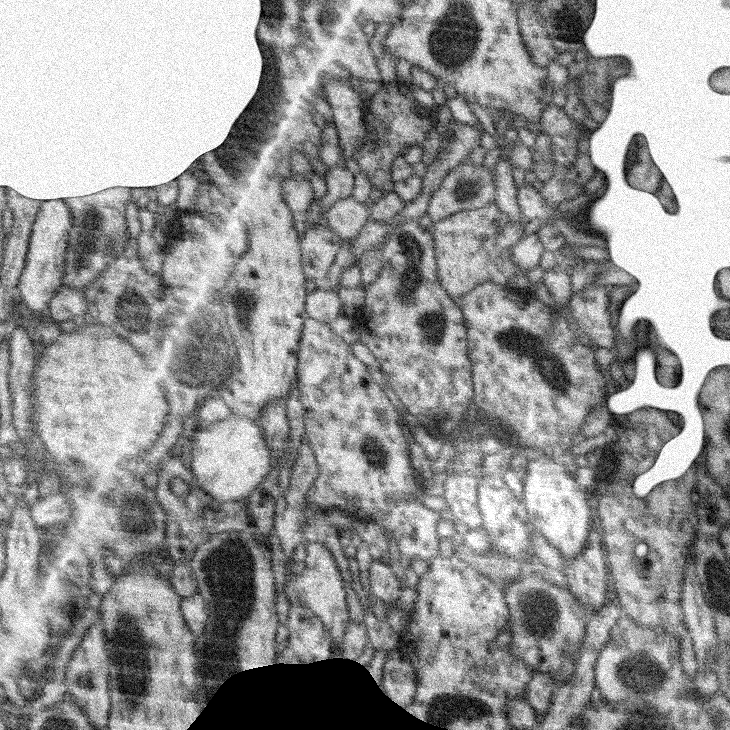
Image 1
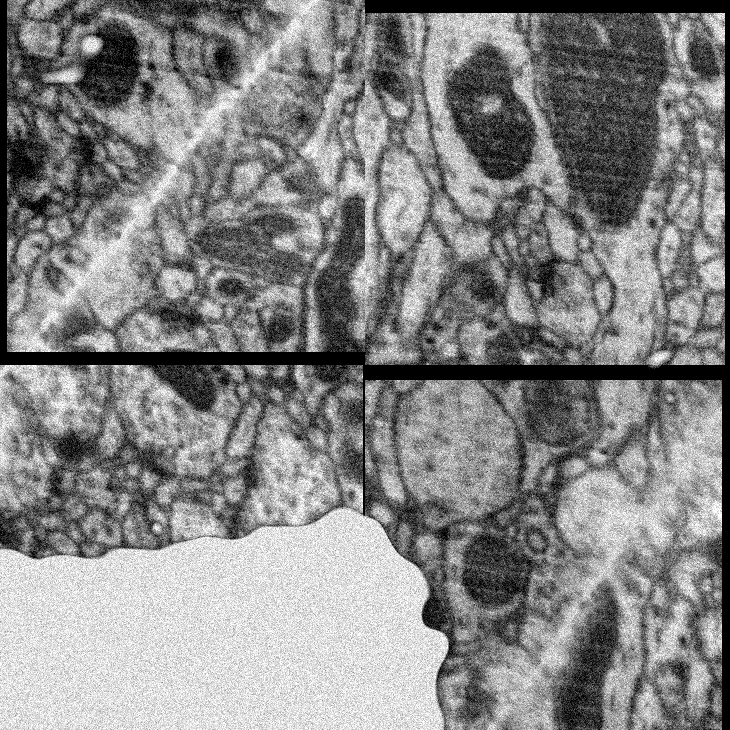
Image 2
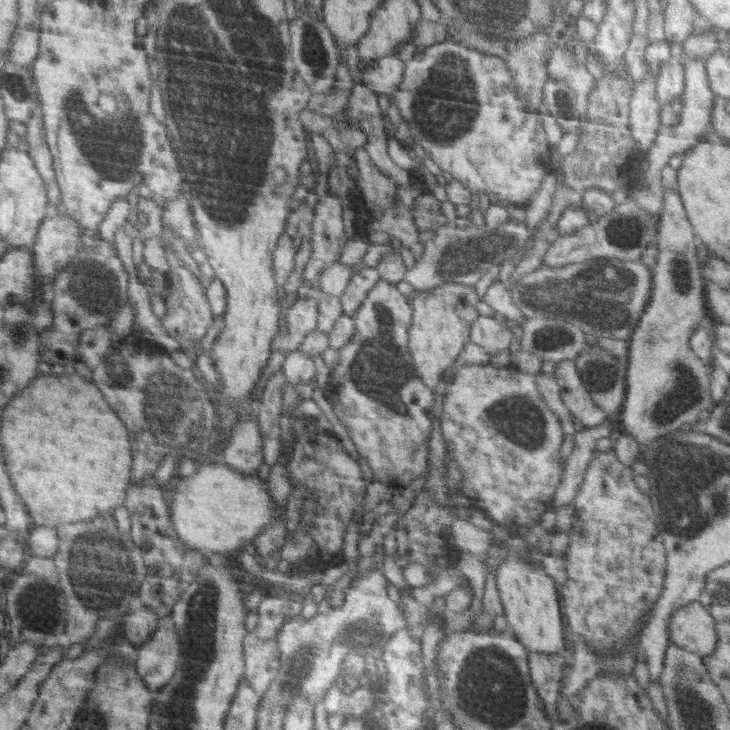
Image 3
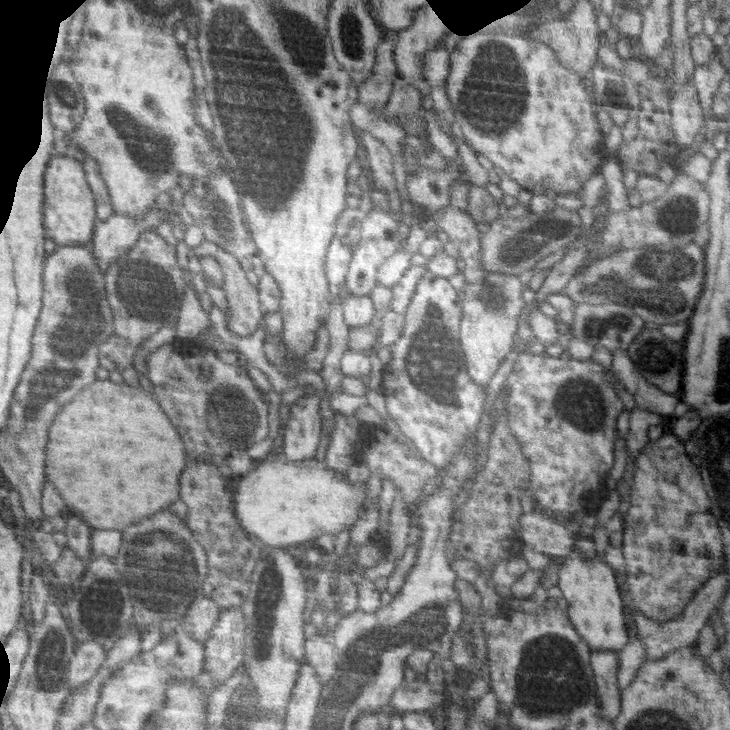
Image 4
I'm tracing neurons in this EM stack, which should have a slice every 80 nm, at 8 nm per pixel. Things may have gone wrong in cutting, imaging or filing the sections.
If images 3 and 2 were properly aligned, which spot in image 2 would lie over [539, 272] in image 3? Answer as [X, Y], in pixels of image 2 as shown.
[217, 221]

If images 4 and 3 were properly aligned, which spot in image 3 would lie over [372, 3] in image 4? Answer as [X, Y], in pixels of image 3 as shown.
[330, 8]

